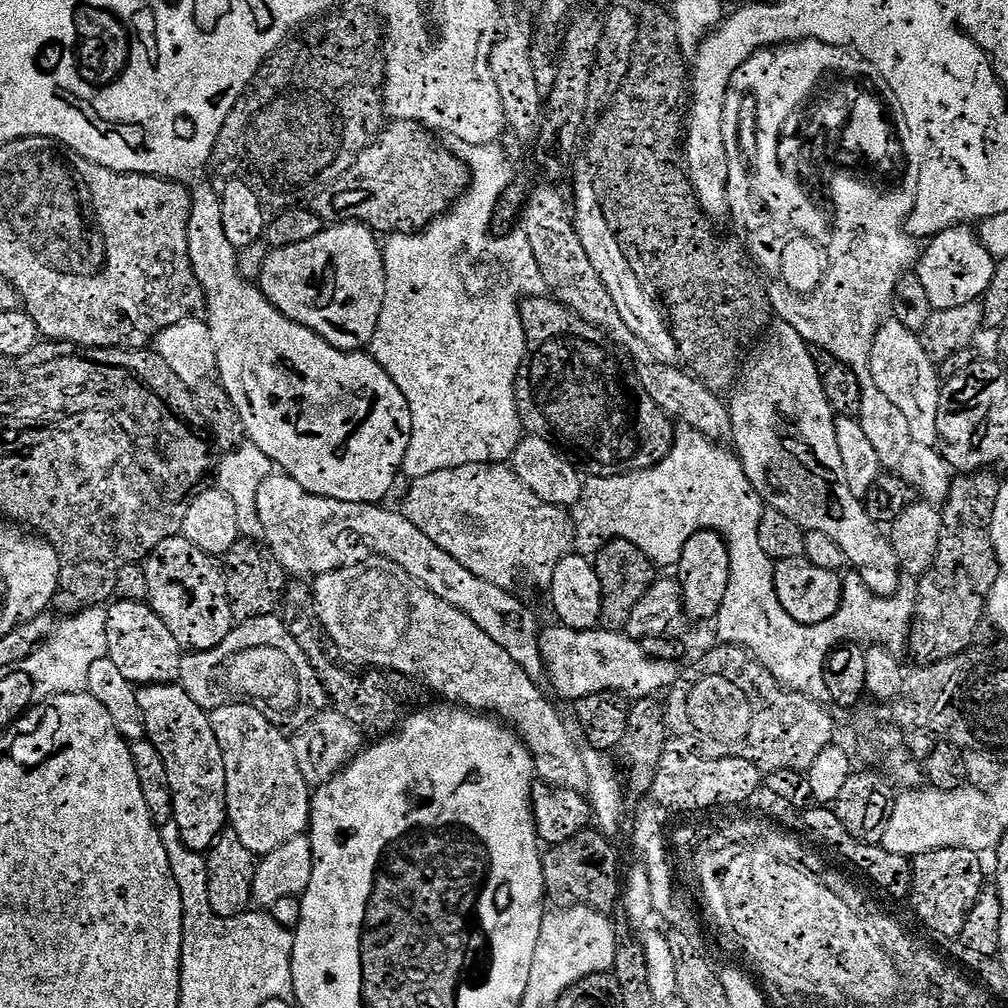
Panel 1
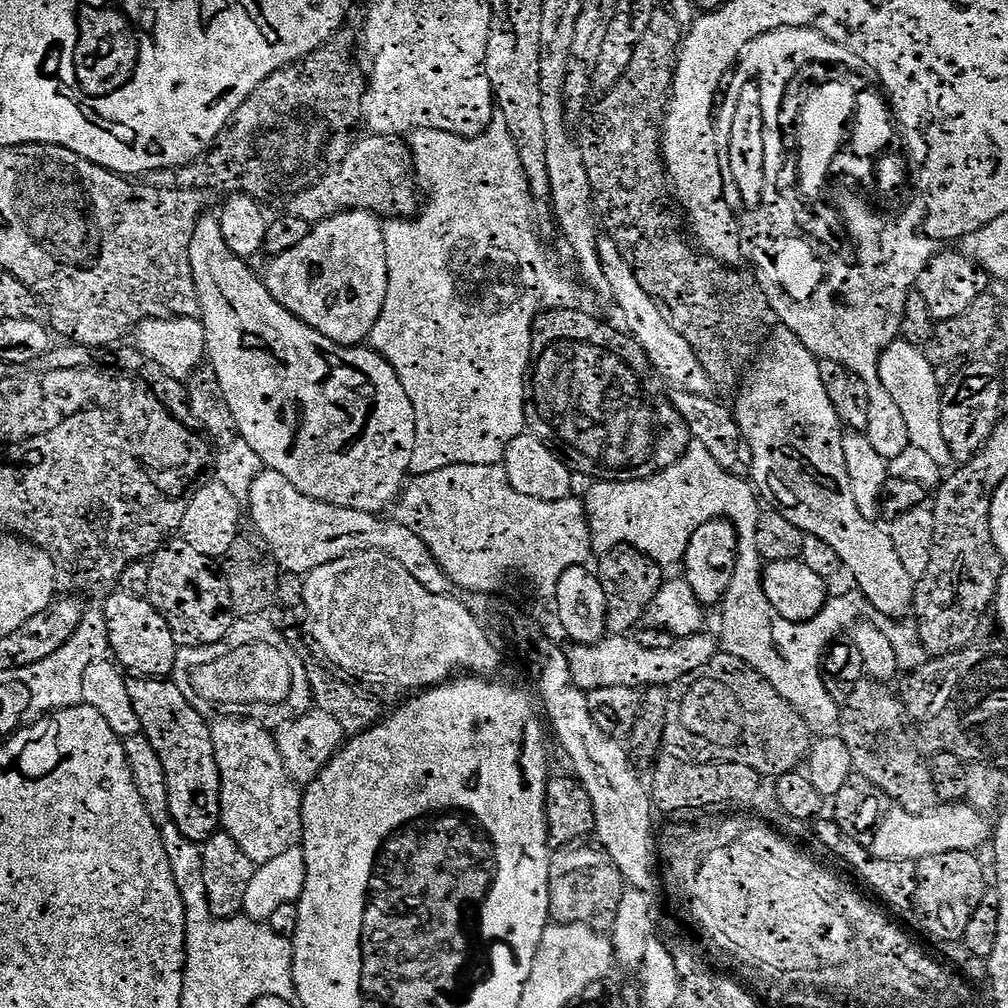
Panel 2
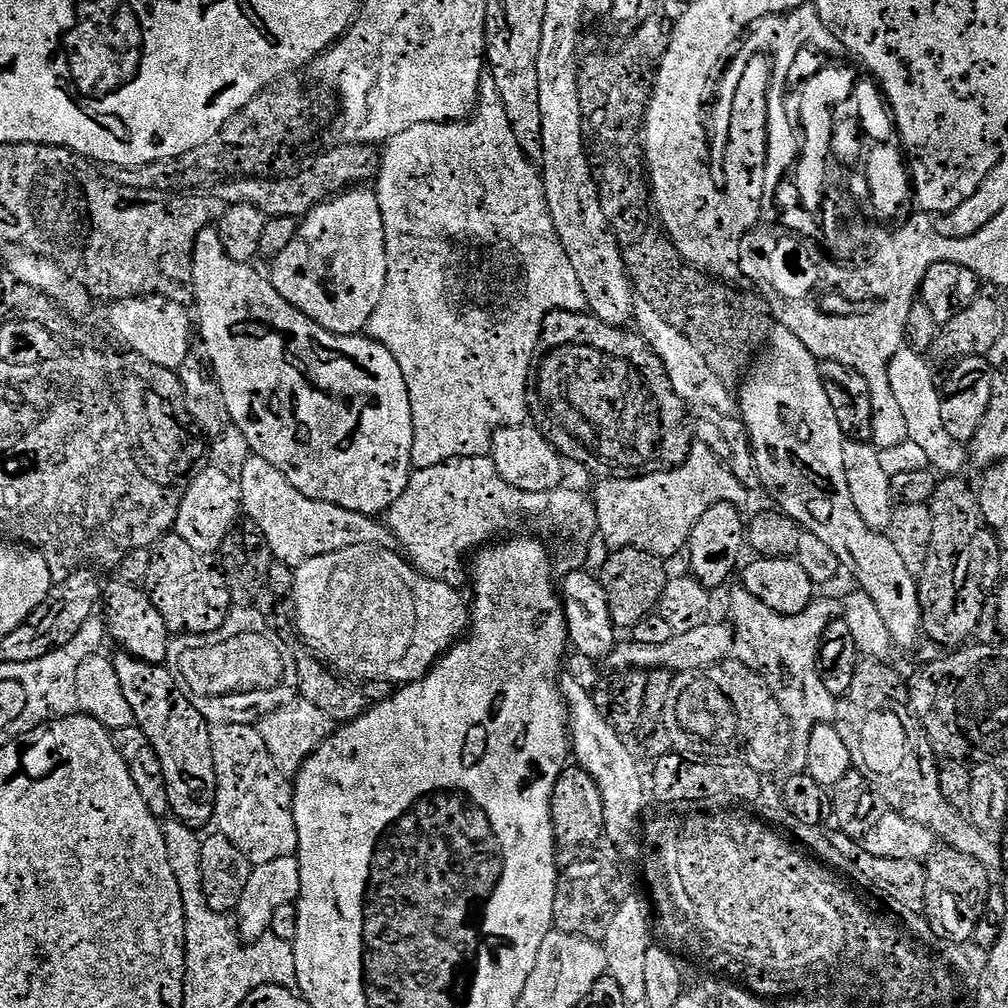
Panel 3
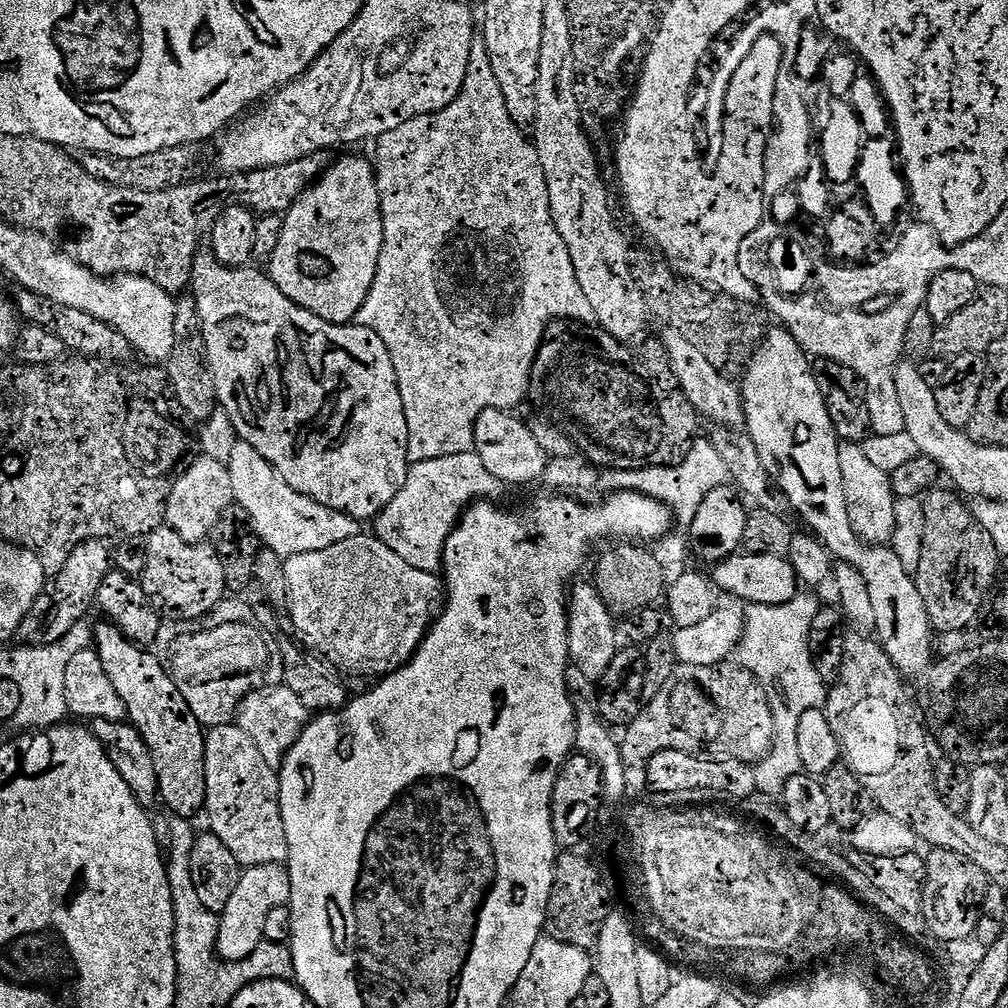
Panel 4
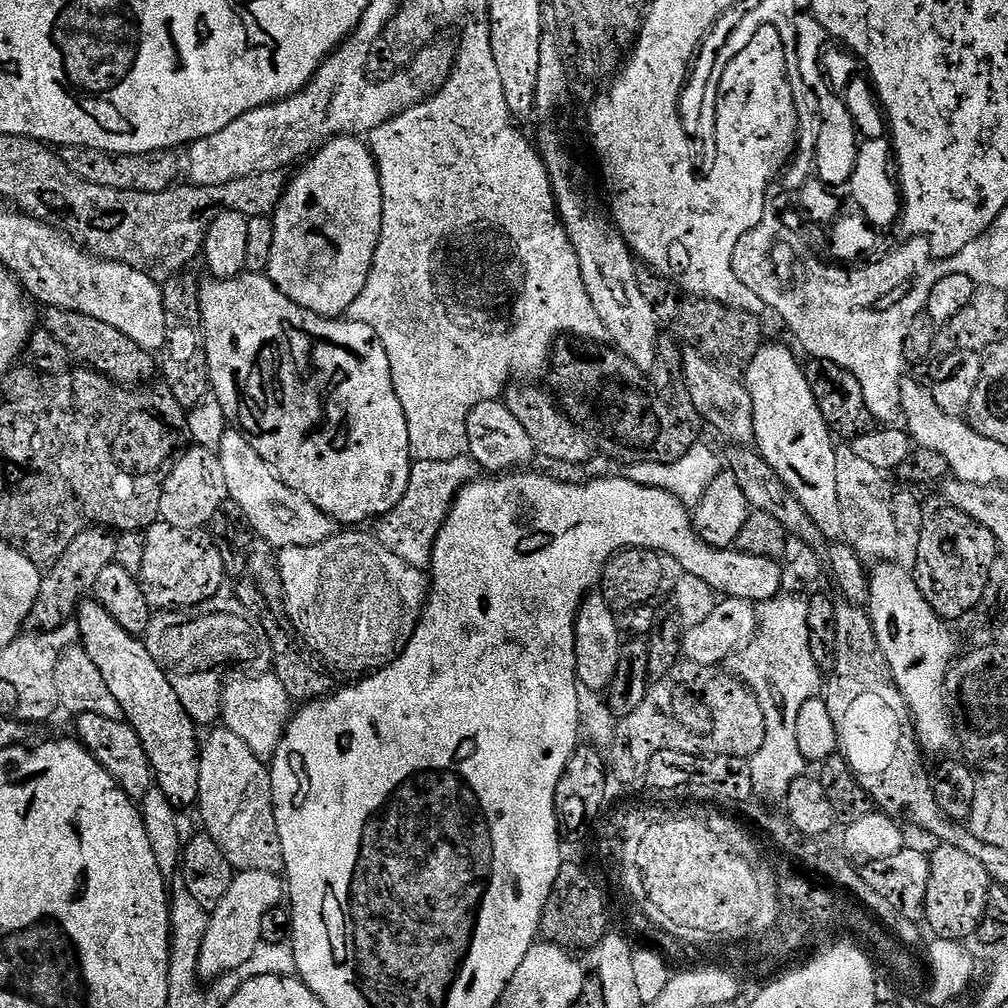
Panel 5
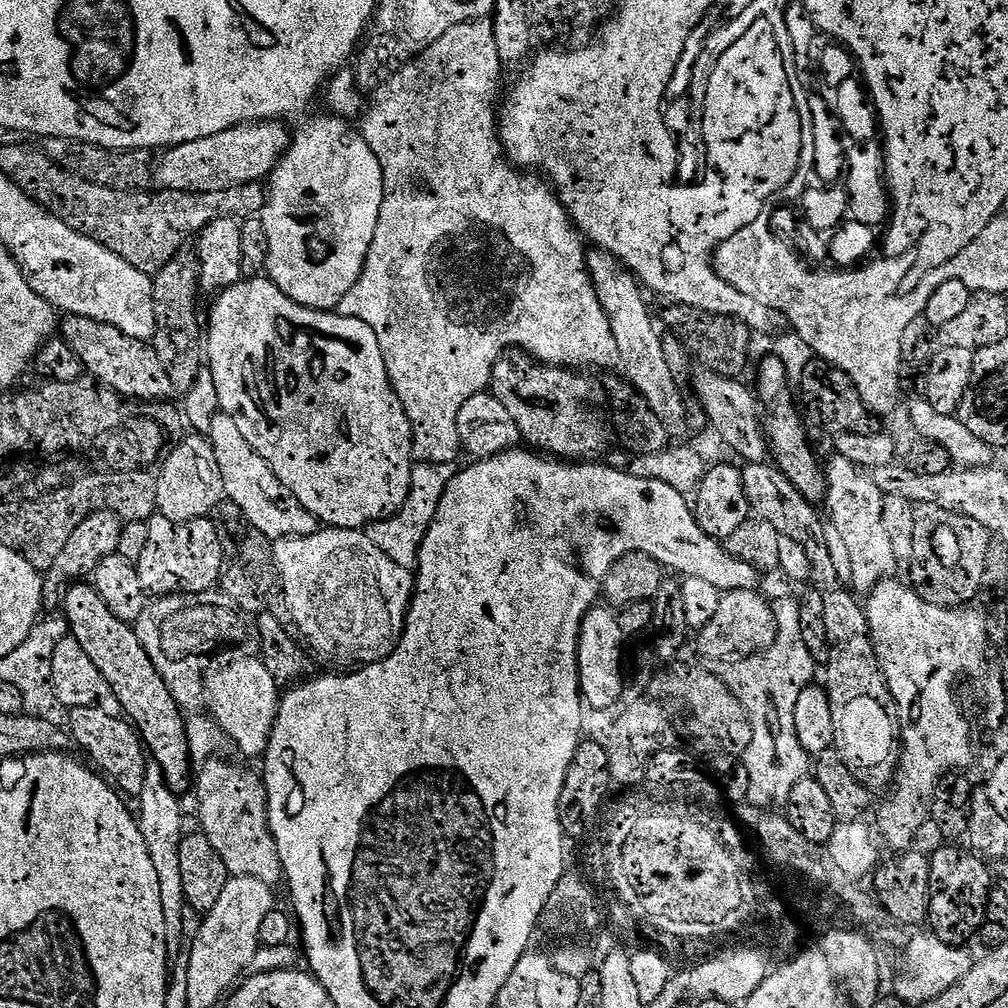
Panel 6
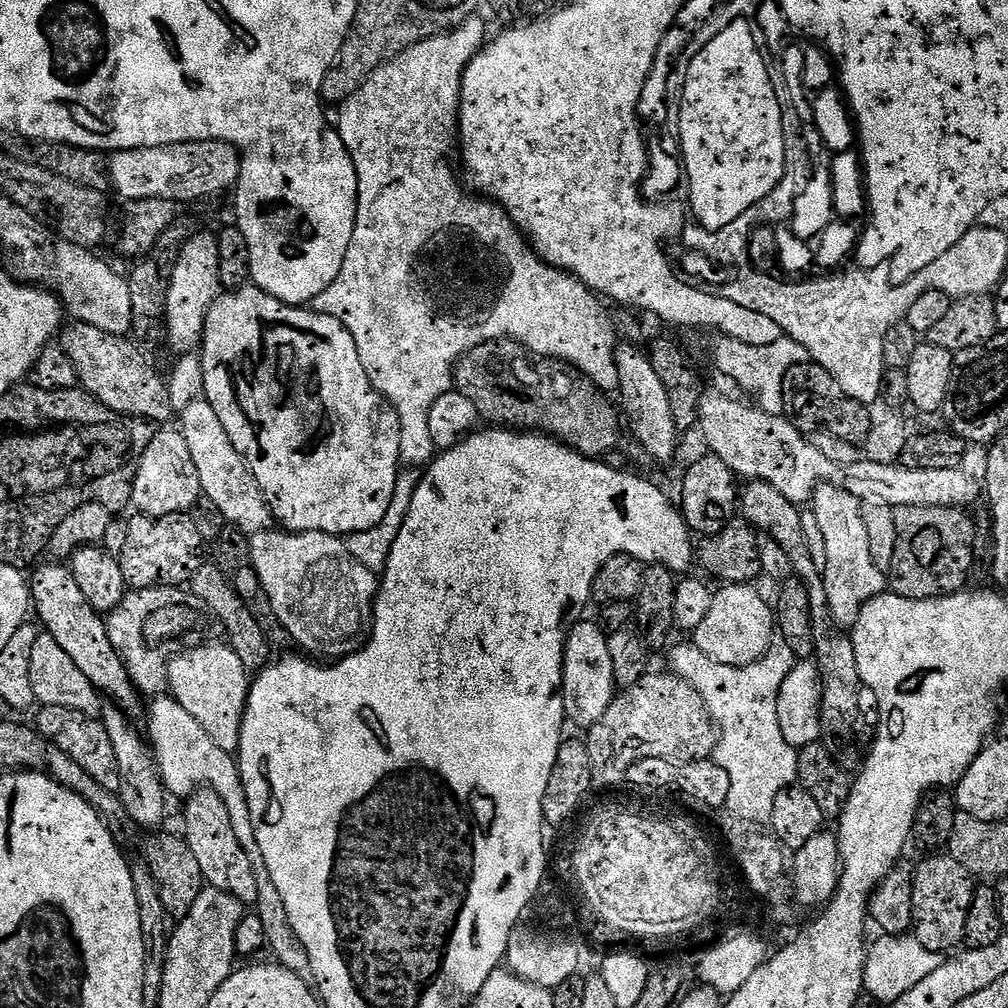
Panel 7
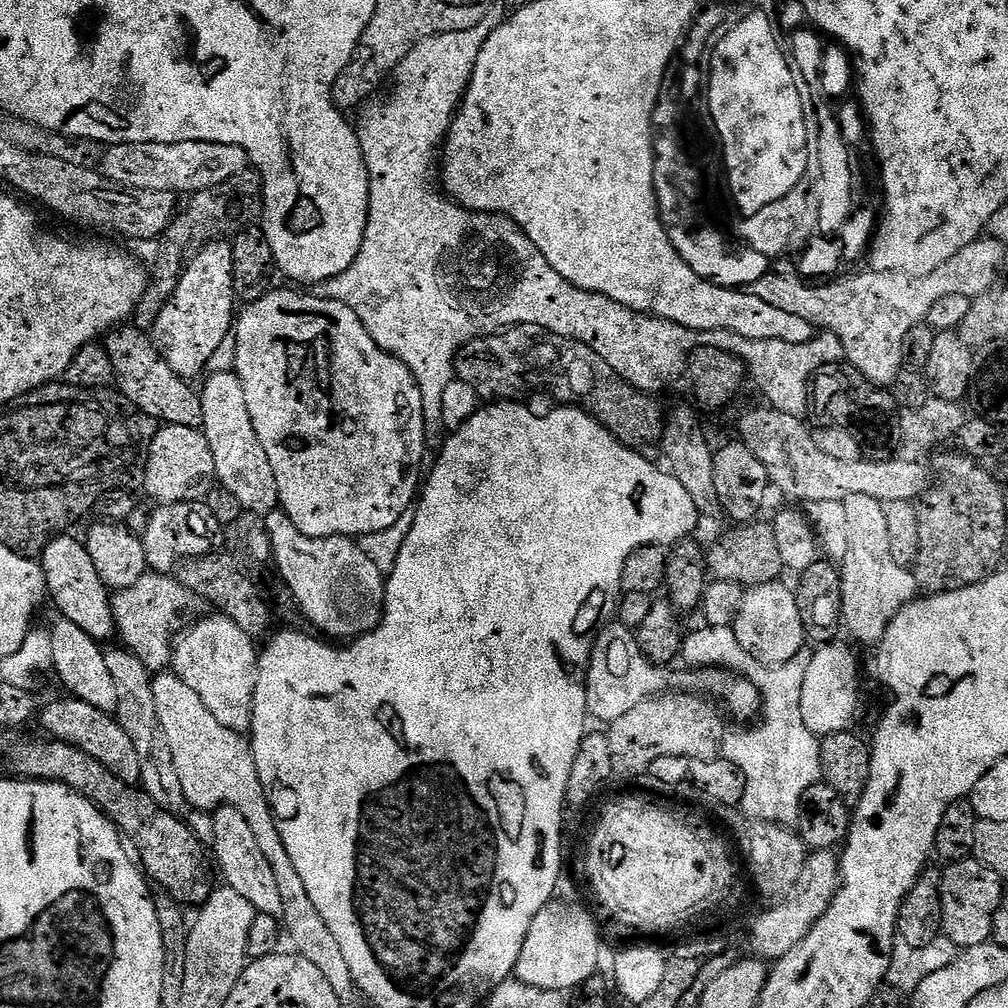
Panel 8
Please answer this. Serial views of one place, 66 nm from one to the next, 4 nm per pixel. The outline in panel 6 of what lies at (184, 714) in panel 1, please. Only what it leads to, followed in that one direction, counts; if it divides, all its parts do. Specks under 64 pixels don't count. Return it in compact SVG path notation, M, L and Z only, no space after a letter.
M86 582L75 585L65 595L62 610L71 637L80 644L114 690L123 715L138 731L149 757L160 764L170 791L179 796L189 793L194 782L194 768L187 740L187 721L138 640L135 629L111 614L95 587Z

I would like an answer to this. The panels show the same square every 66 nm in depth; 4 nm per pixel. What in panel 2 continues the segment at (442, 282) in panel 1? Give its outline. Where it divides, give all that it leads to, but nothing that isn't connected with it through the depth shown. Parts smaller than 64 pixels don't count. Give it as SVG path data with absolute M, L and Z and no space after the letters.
M493 115L491 124L479 136L459 136L446 130L418 128L407 137L406 143L412 153L414 176L419 187L432 188L432 193L428 196L428 205L424 209L423 207L419 209L421 212L417 220L392 218L383 225L388 289L382 314L378 322L374 322L370 347L373 352L379 352L382 358L386 358L390 366L394 366L394 374L398 374L398 382L402 382L402 390L406 390L406 398L410 398L410 406L414 406L416 441L412 451L410 469L412 476L430 474L455 464L500 464L510 441L525 435L526 432L524 385L532 358L528 345L529 323L554 308L575 309L577 307L576 288L560 273L560 268L552 261L547 246L540 241L540 232L536 229L537 205L532 199L532 187L528 185L526 170L522 170L522 158L518 158L514 138L510 138L510 130L500 115Z

